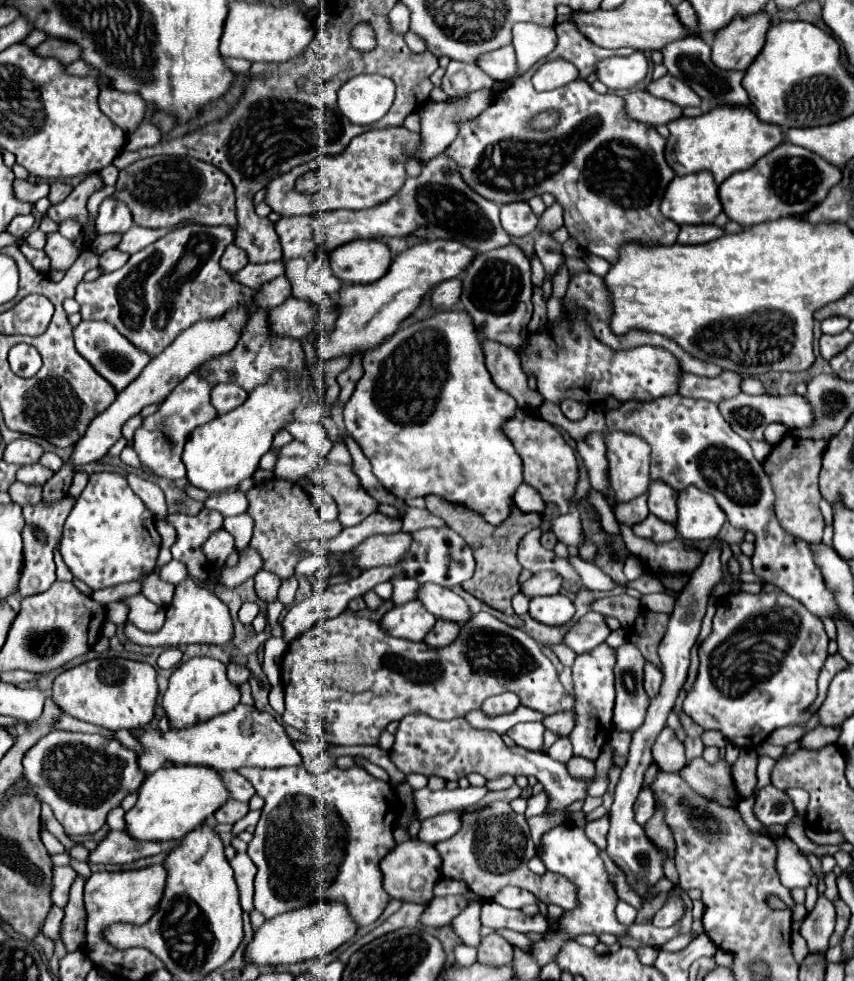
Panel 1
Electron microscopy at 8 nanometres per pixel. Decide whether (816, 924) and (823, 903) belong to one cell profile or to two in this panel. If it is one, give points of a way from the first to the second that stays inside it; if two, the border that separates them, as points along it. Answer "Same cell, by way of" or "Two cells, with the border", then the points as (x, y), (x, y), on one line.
Same cell, by way of (826, 915)

